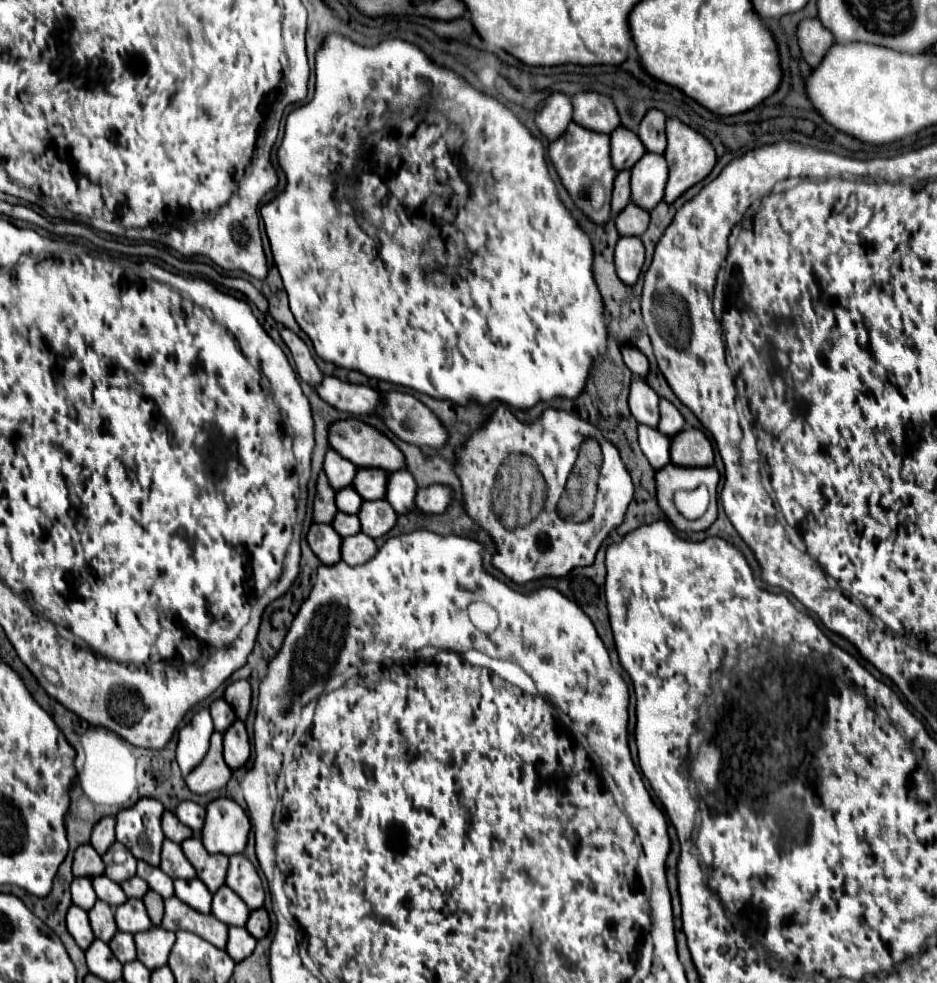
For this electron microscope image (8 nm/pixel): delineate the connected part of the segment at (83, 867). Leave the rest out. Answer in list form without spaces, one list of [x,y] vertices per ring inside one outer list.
[[[83,844],[75,850],[75,860],[73,860],[75,876],[93,878],[93,876],[101,876],[103,870],[105,870],[105,864],[101,856],[95,852],[95,848],[91,848],[91,844]]]

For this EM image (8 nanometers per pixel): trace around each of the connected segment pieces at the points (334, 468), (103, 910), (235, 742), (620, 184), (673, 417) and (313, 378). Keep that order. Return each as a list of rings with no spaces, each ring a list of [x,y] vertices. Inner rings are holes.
[[[329,450],[325,454],[325,466],[323,466],[323,470],[327,472],[331,486],[335,490],[341,490],[341,488],[347,488],[347,486],[353,484],[359,468],[353,462],[349,462],[347,458],[343,458],[337,452]]]
[[[97,900],[95,906],[89,910],[89,922],[91,922],[91,928],[95,932],[95,938],[99,938],[99,940],[109,942],[117,932],[113,910],[103,900]]]
[[[235,720],[235,724],[225,732],[223,738],[223,756],[227,766],[231,770],[241,768],[249,760],[249,752],[251,752],[251,744],[245,724],[241,720]]]
[[[621,170],[615,178],[615,188],[613,188],[613,200],[611,200],[611,216],[615,218],[631,200],[631,172]]]
[[[661,398],[661,420],[659,420],[659,430],[665,432],[665,436],[675,436],[677,432],[681,432],[685,428],[685,420],[681,416],[681,412],[665,398]]]
[[[287,328],[287,330],[281,330],[281,338],[283,338],[283,342],[287,344],[287,348],[289,348],[291,354],[293,354],[297,374],[303,378],[303,382],[307,382],[309,386],[317,388],[317,386],[323,382],[325,374],[317,368],[317,364],[315,364],[315,360],[313,360],[313,356],[311,356],[307,344],[305,344],[295,332],[291,332],[289,328]]]

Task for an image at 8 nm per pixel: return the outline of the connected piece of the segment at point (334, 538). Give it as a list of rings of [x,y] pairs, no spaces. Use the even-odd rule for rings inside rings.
[[[311,524],[309,546],[323,564],[335,564],[341,560],[343,538],[331,524]]]

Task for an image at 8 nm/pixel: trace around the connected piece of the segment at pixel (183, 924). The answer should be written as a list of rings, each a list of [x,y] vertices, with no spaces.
[[[171,896],[165,900],[165,916],[161,926],[173,932],[187,930],[187,932],[199,934],[217,948],[225,948],[227,944],[227,930],[229,930],[227,924],[217,920],[213,914],[201,914],[193,910],[177,896]]]

